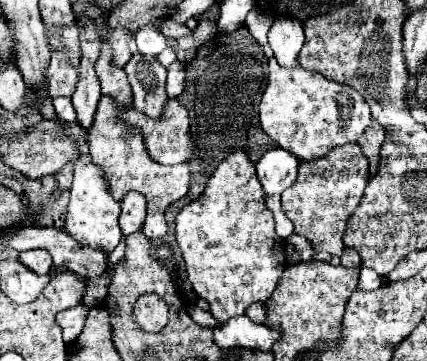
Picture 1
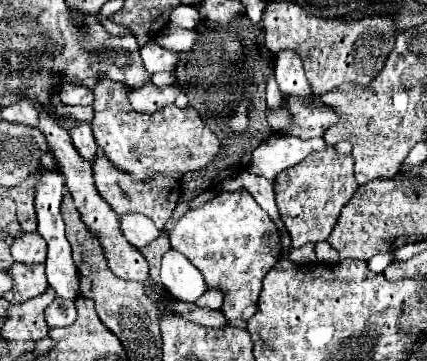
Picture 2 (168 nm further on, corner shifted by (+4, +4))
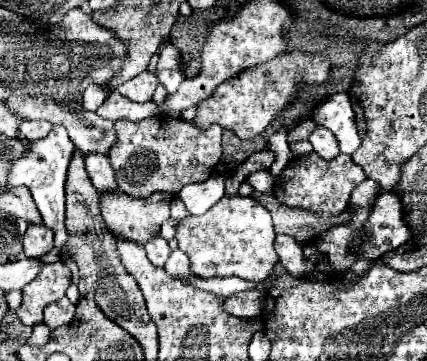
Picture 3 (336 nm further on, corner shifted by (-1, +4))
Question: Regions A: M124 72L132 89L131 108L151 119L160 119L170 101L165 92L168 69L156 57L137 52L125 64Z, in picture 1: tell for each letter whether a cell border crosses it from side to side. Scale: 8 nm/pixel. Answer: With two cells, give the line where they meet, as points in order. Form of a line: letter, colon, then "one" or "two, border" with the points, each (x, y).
A: one

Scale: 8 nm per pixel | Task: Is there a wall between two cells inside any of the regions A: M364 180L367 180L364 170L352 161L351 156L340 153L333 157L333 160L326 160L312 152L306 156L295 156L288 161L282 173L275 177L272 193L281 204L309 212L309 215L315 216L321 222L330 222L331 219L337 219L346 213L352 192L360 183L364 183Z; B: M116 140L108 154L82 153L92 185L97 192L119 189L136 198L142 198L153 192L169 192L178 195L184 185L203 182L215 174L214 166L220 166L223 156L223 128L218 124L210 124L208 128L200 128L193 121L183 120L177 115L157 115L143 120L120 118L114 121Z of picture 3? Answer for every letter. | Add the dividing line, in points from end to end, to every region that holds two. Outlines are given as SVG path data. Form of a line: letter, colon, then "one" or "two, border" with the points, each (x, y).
A: one
B: two, border (107, 155), (113, 172), (117, 188)

